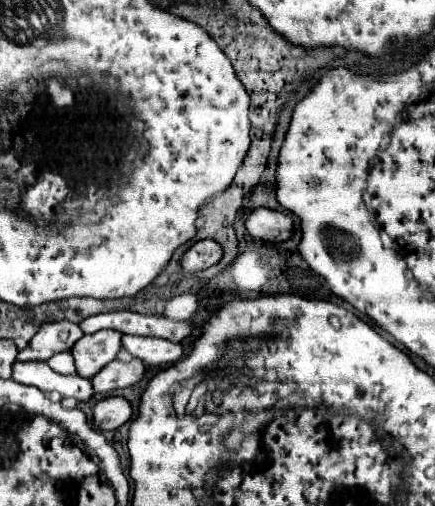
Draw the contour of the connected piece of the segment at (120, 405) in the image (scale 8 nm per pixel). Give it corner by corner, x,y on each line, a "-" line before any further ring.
109,396
95,404
93,408
93,424
99,430
117,430
133,416
131,402
123,396

